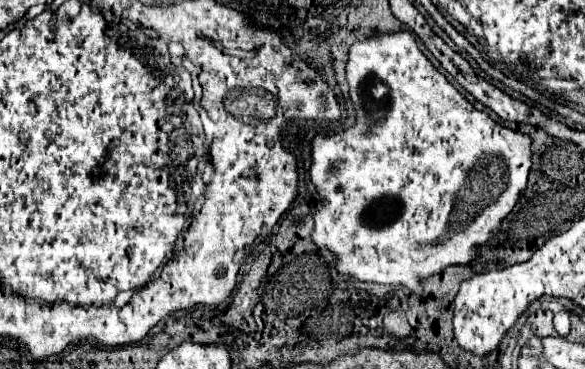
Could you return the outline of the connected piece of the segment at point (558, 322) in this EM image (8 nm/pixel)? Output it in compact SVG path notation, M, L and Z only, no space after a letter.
M561 310L555 314L555 330L561 332L561 336L567 336L569 332L569 312L567 310Z

